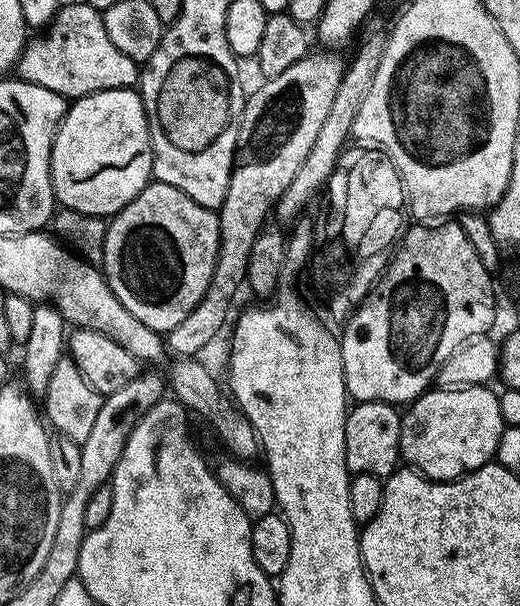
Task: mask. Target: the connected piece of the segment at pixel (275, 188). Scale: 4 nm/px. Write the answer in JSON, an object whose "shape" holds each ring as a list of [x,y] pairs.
{"shape":[[[309,51],[308,55],[294,62],[290,70],[267,77],[264,85],[245,99],[230,186],[218,210],[218,262],[202,302],[198,302],[198,306],[194,306],[194,310],[190,310],[190,314],[186,314],[186,318],[166,334],[166,348],[173,357],[199,357],[200,351],[223,330],[236,300],[236,291],[245,287],[254,238],[258,238],[275,209],[276,201],[286,186],[290,186],[294,174],[298,174],[298,166],[306,162],[314,138],[318,138],[318,129],[334,103],[334,94],[338,94],[338,84],[346,67],[345,61],[340,61],[335,51],[319,51]]]}

